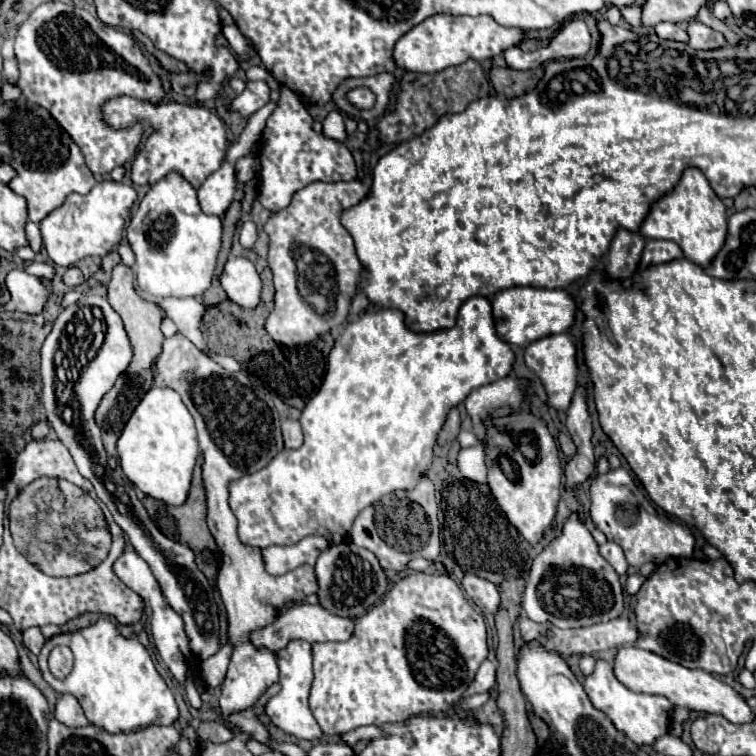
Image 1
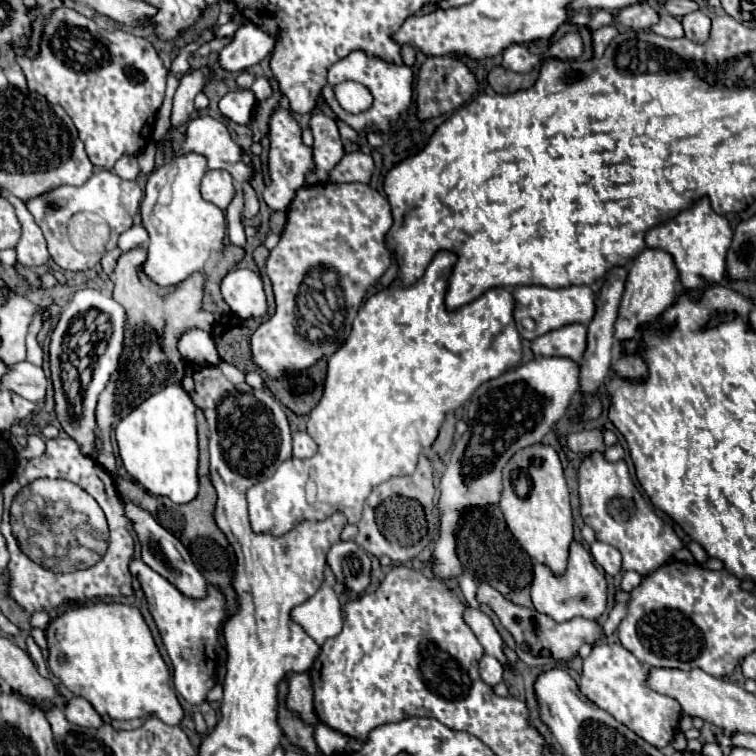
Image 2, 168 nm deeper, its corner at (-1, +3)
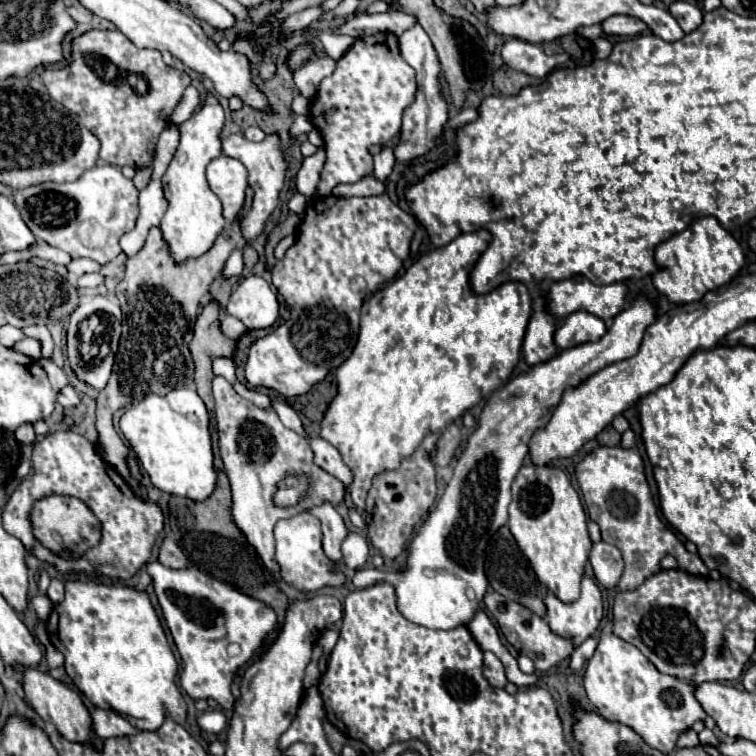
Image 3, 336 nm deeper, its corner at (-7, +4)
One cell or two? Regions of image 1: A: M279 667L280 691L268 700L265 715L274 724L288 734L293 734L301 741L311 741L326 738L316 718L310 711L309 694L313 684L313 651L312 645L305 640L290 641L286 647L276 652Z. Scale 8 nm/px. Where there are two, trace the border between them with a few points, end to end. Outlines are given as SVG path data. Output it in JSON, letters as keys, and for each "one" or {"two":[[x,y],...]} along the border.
{"A":"one"}

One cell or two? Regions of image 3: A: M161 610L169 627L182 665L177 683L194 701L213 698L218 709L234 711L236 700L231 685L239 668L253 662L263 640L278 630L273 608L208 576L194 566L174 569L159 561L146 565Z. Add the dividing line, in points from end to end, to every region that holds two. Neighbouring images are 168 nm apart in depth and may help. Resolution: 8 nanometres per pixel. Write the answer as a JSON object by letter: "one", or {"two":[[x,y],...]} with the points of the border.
{"A":"one"}

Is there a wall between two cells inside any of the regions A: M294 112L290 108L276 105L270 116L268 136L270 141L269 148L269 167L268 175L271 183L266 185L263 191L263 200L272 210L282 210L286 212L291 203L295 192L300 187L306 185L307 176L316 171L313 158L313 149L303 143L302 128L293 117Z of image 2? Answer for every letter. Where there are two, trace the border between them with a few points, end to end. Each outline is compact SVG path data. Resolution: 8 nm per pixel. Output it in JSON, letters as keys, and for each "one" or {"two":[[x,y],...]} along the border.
{"A":"one"}

